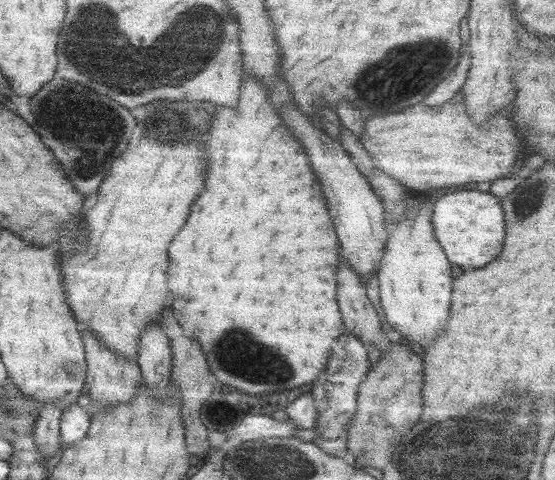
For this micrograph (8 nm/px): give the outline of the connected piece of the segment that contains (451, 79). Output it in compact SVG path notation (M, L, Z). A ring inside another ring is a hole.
M460 49L458 51L460 53L460 59L458 59L458 63L456 63L456 67L426 95L426 99L424 99L424 105L440 105L440 103L444 103L444 101L448 101L452 95L456 95L460 89L462 89L462 85L464 85L464 79L468 77L468 63L470 63L470 57L468 57L468 53L464 51L464 49Z

